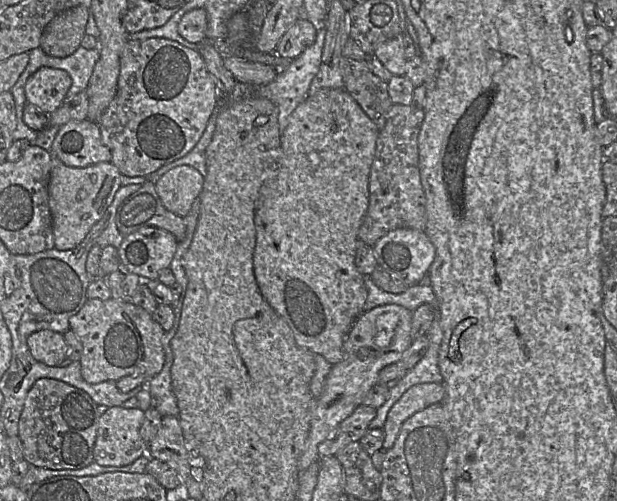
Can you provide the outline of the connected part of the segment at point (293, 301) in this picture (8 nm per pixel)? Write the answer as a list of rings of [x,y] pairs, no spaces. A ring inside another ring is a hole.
[[[324,88],[308,96],[295,108],[286,128],[280,134],[282,158],[278,166],[271,170],[260,189],[255,212],[256,244],[253,253],[253,270],[260,293],[270,307],[280,315],[290,327],[298,346],[323,356],[332,366],[344,356],[343,345],[355,319],[363,312],[367,289],[363,275],[355,264],[358,231],[367,213],[369,204],[369,175],[375,154],[379,129],[368,117],[356,100],[345,89]]]

